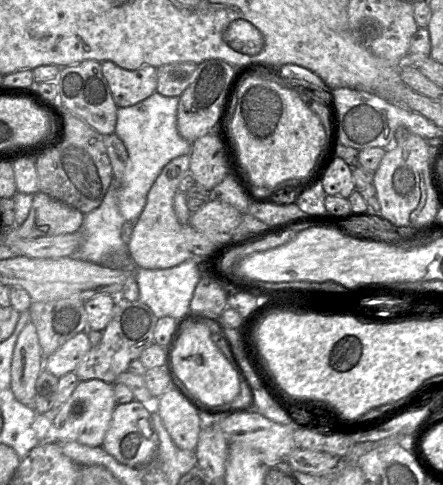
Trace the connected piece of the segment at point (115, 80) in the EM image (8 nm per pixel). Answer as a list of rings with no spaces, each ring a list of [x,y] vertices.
[[[99,61],[116,105],[133,106],[152,95],[157,89],[157,68],[144,65],[136,70],[121,68],[112,61]]]

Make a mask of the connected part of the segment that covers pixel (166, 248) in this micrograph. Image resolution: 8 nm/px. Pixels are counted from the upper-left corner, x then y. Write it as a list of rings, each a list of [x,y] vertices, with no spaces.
[[[190,155],[171,160],[161,171],[151,187],[146,205],[135,221],[134,231],[127,244],[128,254],[137,268],[167,269],[177,266],[193,257],[187,249],[181,224],[174,210],[174,196],[182,178],[189,171]]]

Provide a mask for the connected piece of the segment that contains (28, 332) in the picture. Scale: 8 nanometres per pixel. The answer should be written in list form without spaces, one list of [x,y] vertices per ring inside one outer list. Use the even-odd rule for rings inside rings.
[[[29,321],[18,336],[10,367],[11,390],[16,400],[25,406],[33,405],[36,381],[43,365],[36,328]]]

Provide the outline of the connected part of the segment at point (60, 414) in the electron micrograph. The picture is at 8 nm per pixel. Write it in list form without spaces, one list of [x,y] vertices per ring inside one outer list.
[[[99,379],[79,381],[68,400],[51,414],[52,439],[55,442],[77,442],[89,447],[102,447],[115,407],[113,384]]]

